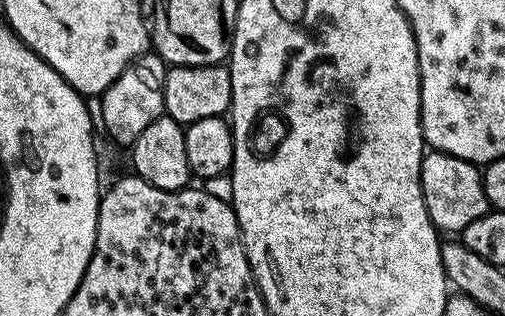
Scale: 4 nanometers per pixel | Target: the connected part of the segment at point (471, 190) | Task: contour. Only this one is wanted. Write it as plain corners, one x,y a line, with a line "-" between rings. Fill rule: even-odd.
438,152
424,153
421,164
421,188
429,220
435,229
444,235
462,235
463,230
469,228
469,224
473,224
473,220
489,213
483,175
476,163

